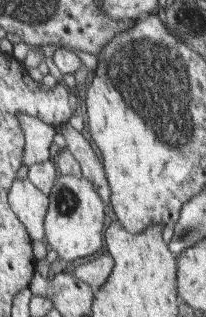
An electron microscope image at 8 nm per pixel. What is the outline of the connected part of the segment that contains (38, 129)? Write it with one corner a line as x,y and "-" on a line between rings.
21,113
18,122
25,136
23,165
33,165
51,159
51,143
55,137
55,127
44,123
33,115

